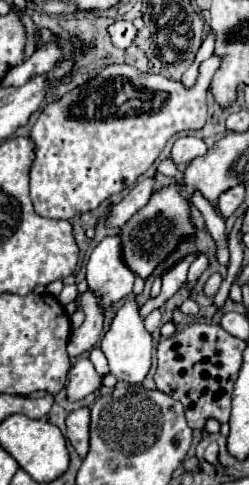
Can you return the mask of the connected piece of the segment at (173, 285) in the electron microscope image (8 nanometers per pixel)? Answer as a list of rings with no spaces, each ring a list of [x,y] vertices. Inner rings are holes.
[[[191,255],[191,257],[187,257],[183,263],[179,263],[173,271],[169,271],[165,277],[163,277],[163,287],[161,287],[161,295],[159,297],[155,297],[155,299],[149,299],[147,303],[145,303],[145,307],[141,307],[141,317],[145,319],[155,307],[161,307],[171,295],[175,295],[177,291],[179,291],[179,287],[181,287],[181,283],[187,279],[187,269],[189,269],[189,263],[195,259],[195,255]]]

